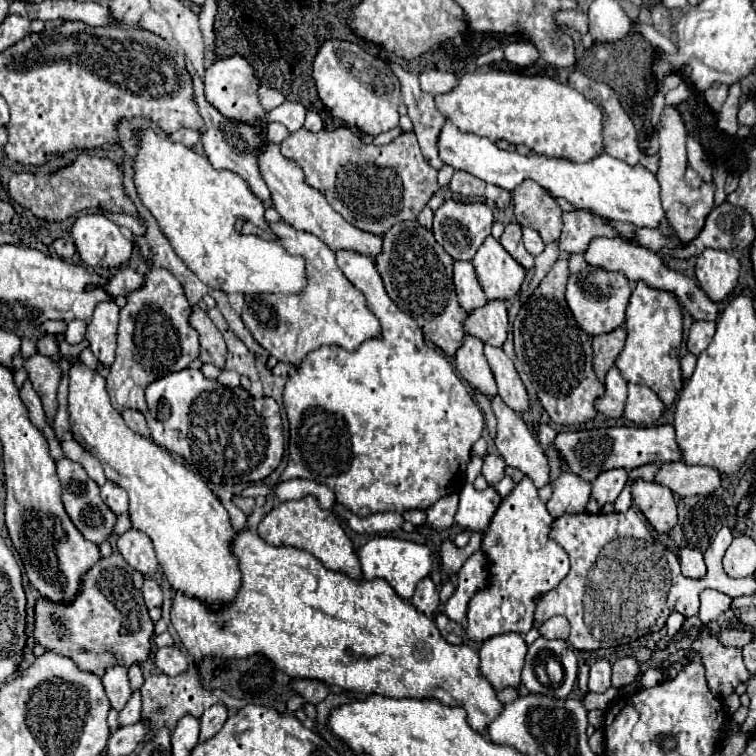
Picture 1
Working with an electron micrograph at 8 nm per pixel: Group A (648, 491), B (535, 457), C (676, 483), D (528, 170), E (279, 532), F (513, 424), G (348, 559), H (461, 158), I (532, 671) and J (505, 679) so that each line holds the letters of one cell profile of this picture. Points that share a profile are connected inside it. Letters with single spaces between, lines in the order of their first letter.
A
B F
C
D H
E G
I
J

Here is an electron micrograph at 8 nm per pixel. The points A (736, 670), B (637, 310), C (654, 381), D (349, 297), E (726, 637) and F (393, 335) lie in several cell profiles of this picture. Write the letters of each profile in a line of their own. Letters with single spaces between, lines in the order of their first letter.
A
B C
D
E
F

